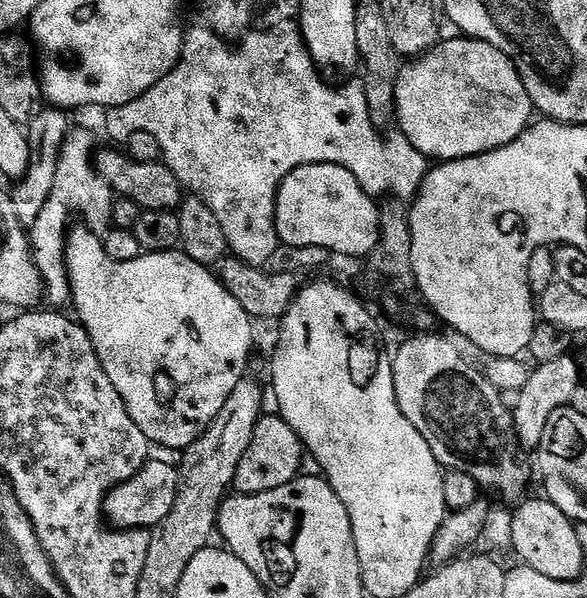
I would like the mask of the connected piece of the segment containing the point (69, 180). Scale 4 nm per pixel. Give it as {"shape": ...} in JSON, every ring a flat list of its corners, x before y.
{"shape":[[69,130,62,145,58,161,58,177,54,177,54,189,46,205,42,205,38,221,34,221,34,225,30,228,32,256,42,273,44,299,47,306,52,309,67,308,72,301,72,286,64,256,66,239,70,224,73,222,72,215,81,215,84,218,81,220,97,233,107,232,112,227,114,192,111,185,96,171,93,155,97,147,96,139,90,132]]}

